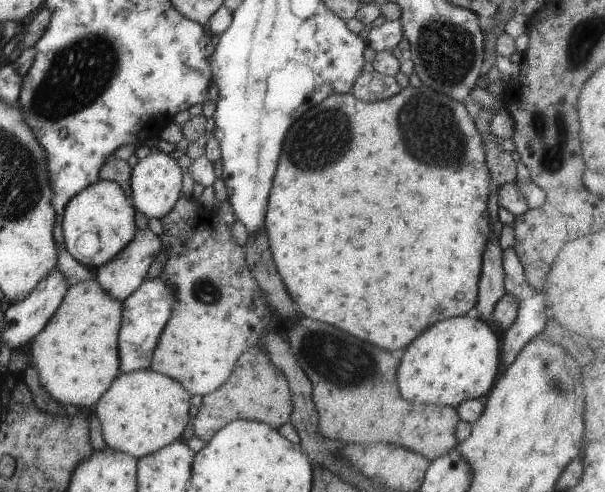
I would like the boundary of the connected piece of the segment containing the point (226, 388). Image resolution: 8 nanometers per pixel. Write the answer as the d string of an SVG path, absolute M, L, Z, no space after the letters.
M253 346L235 360L226 380L201 398L192 426L194 435L206 442L218 429L233 420L255 420L269 424L272 428L288 426L291 412L292 399L286 377L261 346Z

